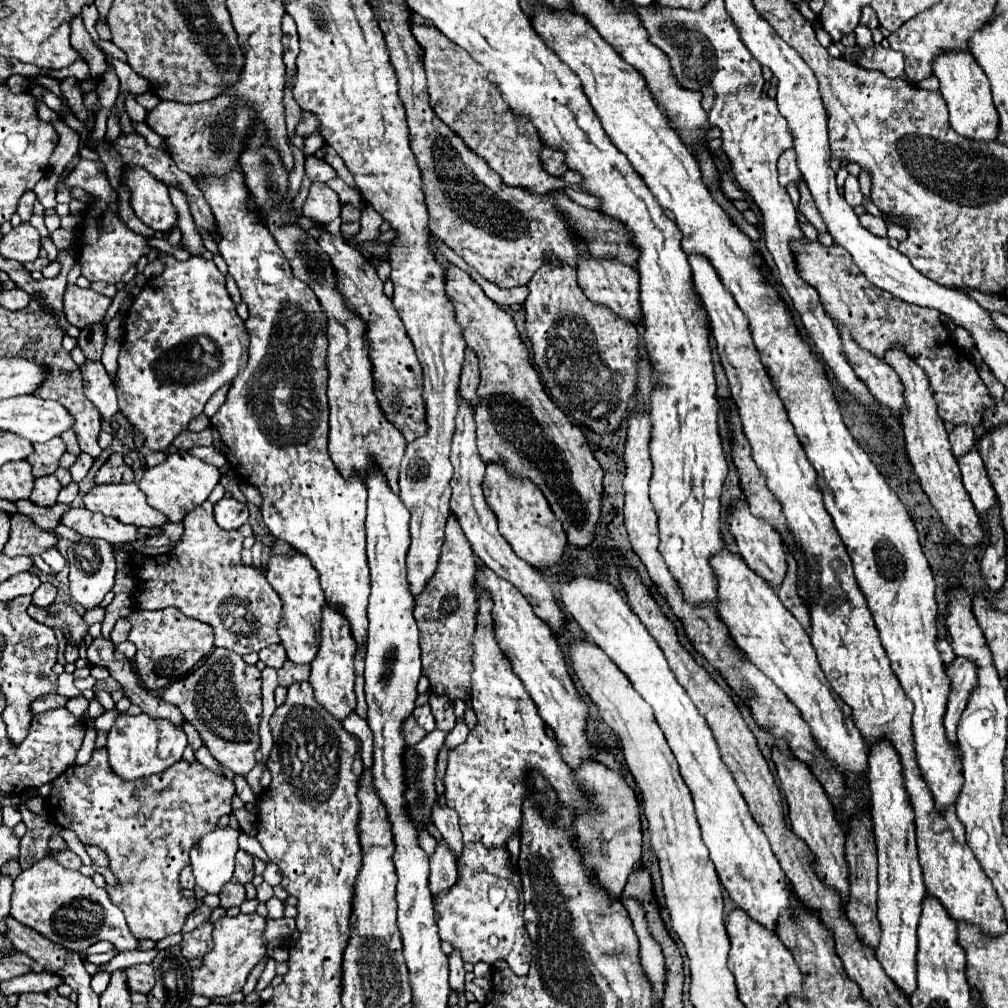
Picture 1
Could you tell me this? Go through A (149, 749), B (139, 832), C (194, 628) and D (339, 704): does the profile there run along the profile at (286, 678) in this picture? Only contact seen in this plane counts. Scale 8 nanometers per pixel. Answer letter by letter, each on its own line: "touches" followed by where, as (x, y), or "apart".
A: apart
B: apart
C: apart
D: touches (309, 673)

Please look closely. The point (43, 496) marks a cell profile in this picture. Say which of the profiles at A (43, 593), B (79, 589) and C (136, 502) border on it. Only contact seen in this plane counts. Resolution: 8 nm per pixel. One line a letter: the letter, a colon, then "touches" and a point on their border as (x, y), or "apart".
A: apart
B: apart
C: apart

